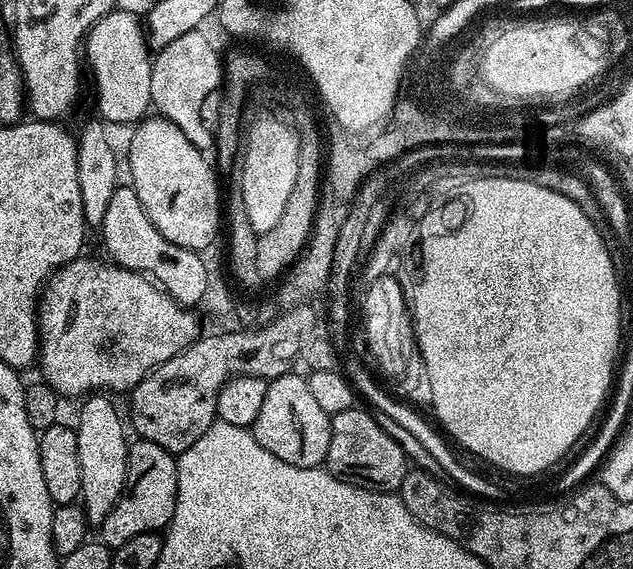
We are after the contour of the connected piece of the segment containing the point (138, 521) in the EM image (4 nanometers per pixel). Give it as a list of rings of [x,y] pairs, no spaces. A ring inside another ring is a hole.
[[[136,439],[127,450],[127,481],[123,487],[121,498],[113,510],[105,518],[103,524],[98,525],[98,539],[106,544],[108,548],[114,549],[117,546],[125,546],[129,538],[137,538],[137,534],[146,532],[159,532],[166,529],[173,518],[173,510],[177,502],[177,460],[172,453],[167,452],[157,442]]]

